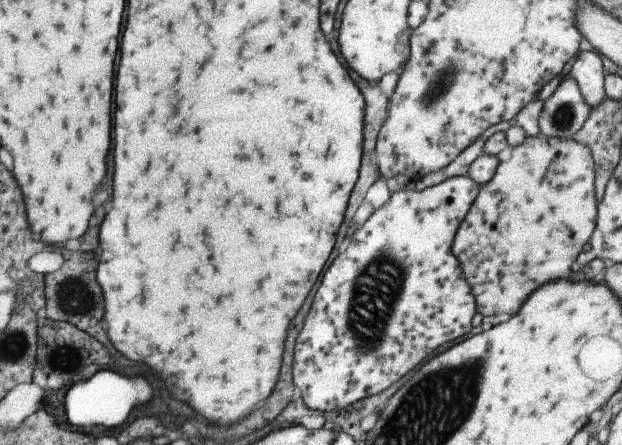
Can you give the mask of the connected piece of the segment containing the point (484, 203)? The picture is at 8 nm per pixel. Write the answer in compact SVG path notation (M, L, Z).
M537 133L535 136L525 137L521 144L513 147L507 161L499 161L493 176L479 187L467 214L463 217L454 234L450 246L451 254L457 259L465 280L472 290L477 312L482 316L491 316L492 314L514 315L527 295L535 290L535 287L541 286L541 282L549 282L555 278L567 278L571 263L586 250L587 242L596 223L597 203L594 193L594 162L590 150L585 145L574 141L572 138L546 137Z

